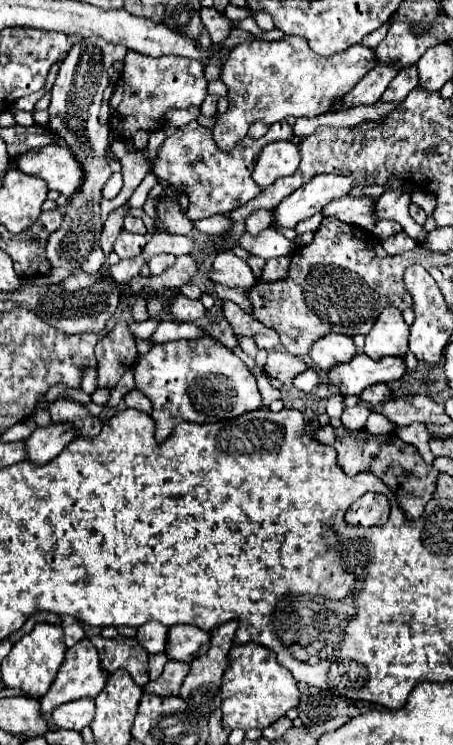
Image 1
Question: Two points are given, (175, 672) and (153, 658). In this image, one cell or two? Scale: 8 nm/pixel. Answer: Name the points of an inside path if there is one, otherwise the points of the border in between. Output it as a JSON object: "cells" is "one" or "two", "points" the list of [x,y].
{"cells":"two","points":[[149,681],[155,681],[156,679],[158,679],[158,677],[160,677],[162,671],[164,670],[164,667],[166,666],[166,663],[169,660]]}

